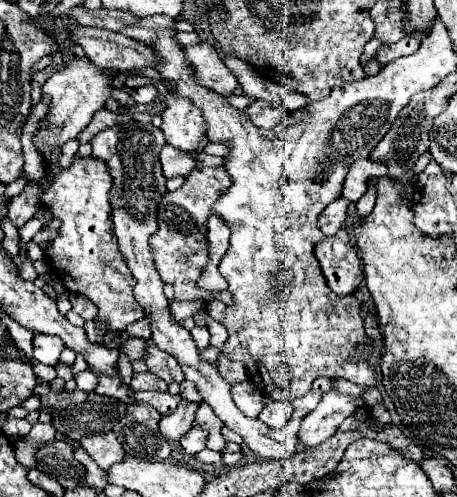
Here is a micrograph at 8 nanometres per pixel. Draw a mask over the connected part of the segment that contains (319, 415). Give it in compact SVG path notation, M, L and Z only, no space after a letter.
M336 388L324 392L318 408L302 420L302 426L298 430L298 438L302 440L302 444L316 446L328 440L338 430L338 426L356 410L356 400L360 398L342 394Z

